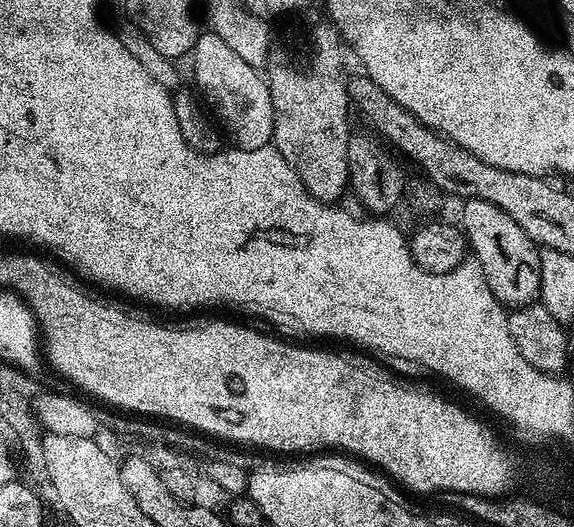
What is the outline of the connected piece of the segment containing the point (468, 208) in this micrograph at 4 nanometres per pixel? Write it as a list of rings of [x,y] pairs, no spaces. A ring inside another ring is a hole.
[[[463,200],[463,235],[469,245],[473,259],[481,266],[487,290],[494,294],[496,300],[504,306],[522,306],[532,303],[539,295],[541,286],[541,268],[539,266],[540,249],[493,202],[484,200]]]

